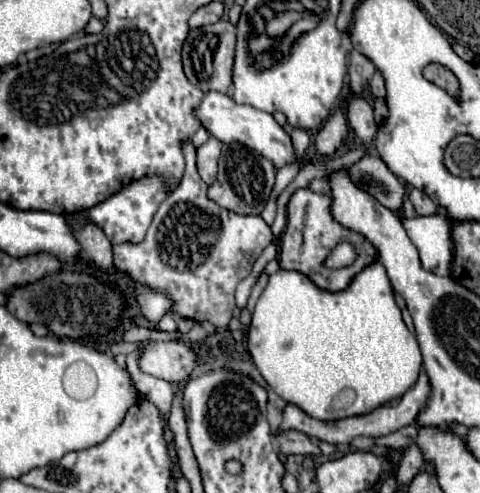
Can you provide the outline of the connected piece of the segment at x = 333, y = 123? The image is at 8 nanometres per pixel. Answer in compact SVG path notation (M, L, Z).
M346 101L340 103L336 113L332 113L328 123L316 135L316 153L322 157L332 155L348 139L348 123L344 117L344 105Z

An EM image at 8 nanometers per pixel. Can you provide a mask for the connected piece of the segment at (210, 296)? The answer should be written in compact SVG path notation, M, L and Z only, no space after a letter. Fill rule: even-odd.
M184 143L182 147L186 157L186 171L182 175L178 189L160 205L142 243L114 245L114 265L120 271L126 271L132 279L138 279L140 283L146 283L170 295L170 299L174 301L172 313L176 317L186 317L192 321L210 321L214 327L226 327L236 307L234 289L244 277L248 277L260 253L270 245L272 231L258 215L236 215L210 201L206 197L206 183L200 179L196 171L196 151L192 143Z

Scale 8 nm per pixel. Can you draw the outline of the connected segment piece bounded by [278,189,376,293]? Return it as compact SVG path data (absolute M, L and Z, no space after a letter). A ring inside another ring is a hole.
M298 189L288 203L288 225L282 233L282 241L280 241L280 267L286 271L300 271L304 273L316 287L324 289L324 291L344 291L348 287L348 283L352 281L354 275L358 275L364 267L368 267L370 263L376 261L376 247L360 233L340 225L338 221L334 221L332 217L332 197L330 195L320 195L308 189ZM340 241L350 241L356 247L356 261L350 267L344 269L326 269L324 267L324 259L326 255L340 243Z

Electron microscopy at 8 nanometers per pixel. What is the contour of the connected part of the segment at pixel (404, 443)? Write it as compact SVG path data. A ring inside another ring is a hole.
M408 425L388 437L378 437L374 443L376 445L384 445L384 447L392 447L392 449L404 449L404 447L410 447L416 443L416 433L418 433L418 427L416 425Z

